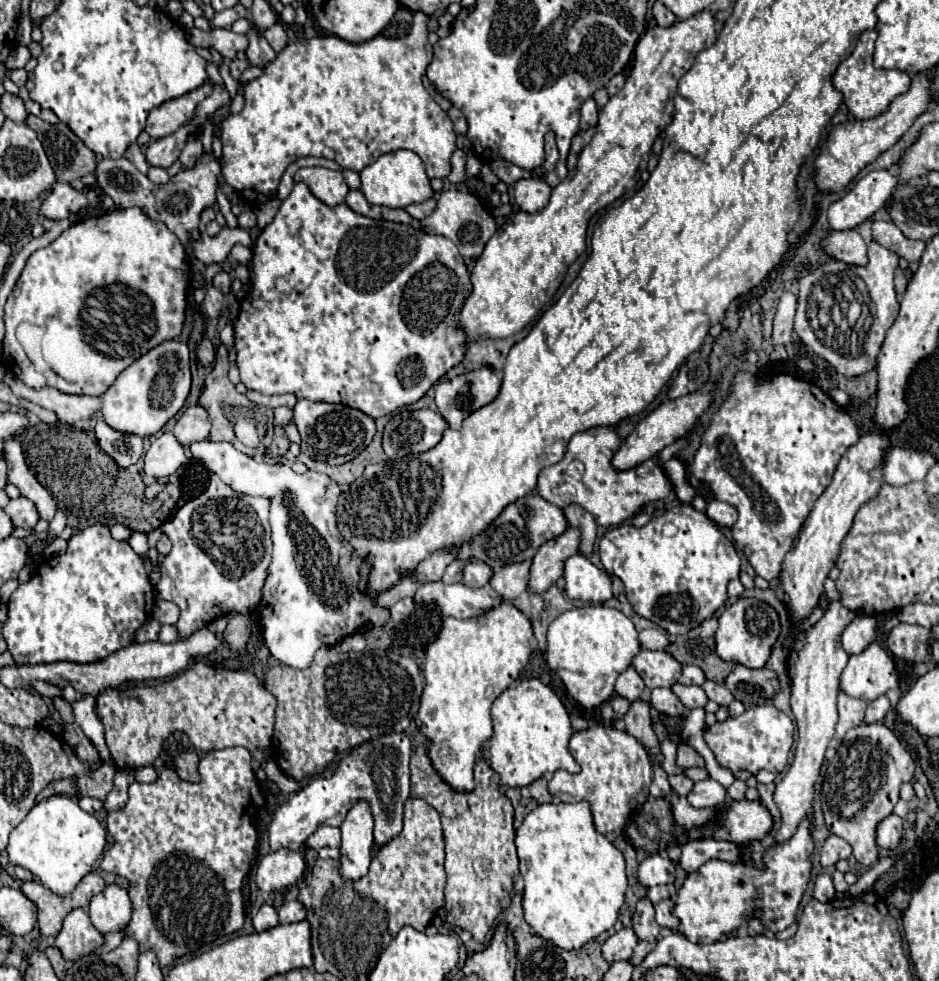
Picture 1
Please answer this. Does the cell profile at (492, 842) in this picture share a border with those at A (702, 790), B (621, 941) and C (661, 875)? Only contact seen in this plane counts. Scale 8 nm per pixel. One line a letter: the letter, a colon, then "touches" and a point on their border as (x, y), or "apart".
A: apart
B: apart
C: apart

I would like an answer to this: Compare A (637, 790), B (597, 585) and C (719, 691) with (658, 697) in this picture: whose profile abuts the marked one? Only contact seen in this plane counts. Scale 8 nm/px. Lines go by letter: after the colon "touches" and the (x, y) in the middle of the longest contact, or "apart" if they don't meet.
A: apart
B: apart
C: apart

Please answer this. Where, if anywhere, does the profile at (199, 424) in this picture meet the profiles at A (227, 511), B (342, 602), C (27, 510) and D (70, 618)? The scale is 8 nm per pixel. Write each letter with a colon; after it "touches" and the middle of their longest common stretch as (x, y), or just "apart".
A: apart
B: touches (197, 441)
C: apart
D: apart

